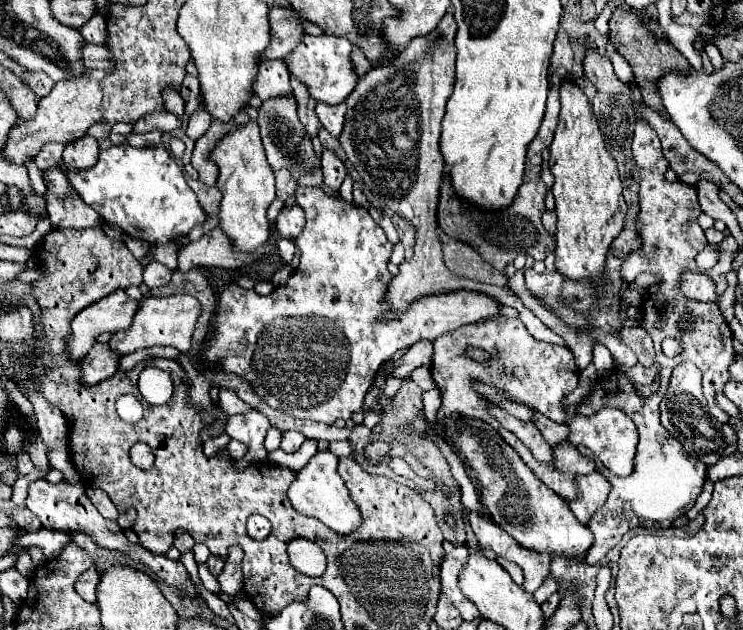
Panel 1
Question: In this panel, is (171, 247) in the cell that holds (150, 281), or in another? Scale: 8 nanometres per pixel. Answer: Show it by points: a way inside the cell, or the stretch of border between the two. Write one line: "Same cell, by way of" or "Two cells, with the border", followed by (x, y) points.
Two cells, with the border (144, 268), (151, 261), (158, 261), (173, 272)

